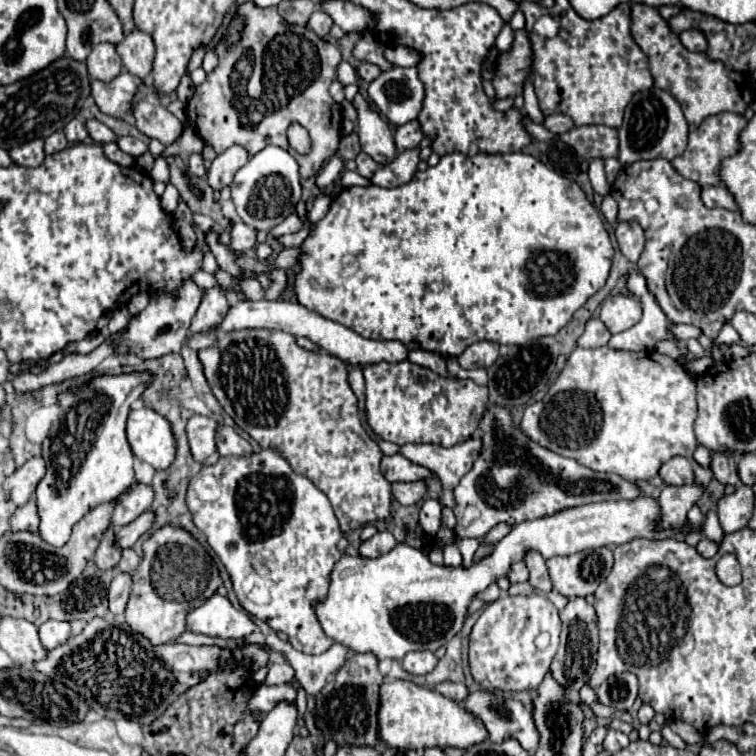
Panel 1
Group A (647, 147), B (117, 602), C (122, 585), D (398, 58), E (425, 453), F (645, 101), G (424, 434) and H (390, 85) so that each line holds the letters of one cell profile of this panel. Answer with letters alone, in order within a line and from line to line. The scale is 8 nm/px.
A F
B C
D
E
G
H

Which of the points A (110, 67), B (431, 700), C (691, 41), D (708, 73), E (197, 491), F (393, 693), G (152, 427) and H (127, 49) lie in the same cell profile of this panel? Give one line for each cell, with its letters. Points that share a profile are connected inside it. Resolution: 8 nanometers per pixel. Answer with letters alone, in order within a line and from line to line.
A
B F
C
D
E
G
H

